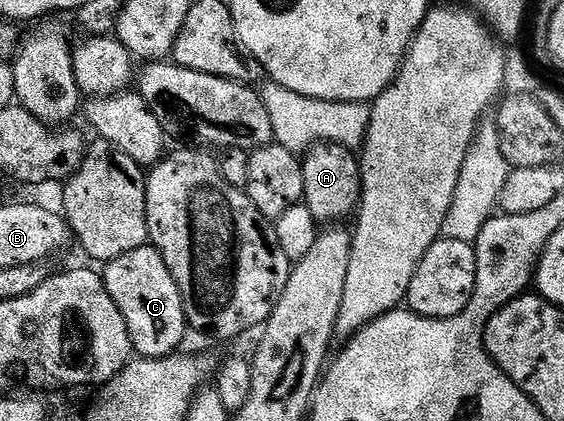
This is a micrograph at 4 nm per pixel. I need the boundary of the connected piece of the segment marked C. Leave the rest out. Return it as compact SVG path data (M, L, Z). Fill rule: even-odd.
M153 246L138 247L119 251L122 253L107 266L106 289L112 294L112 302L116 302L120 314L124 314L131 349L142 358L168 356L181 349L178 347L188 333L180 290L162 255Z

